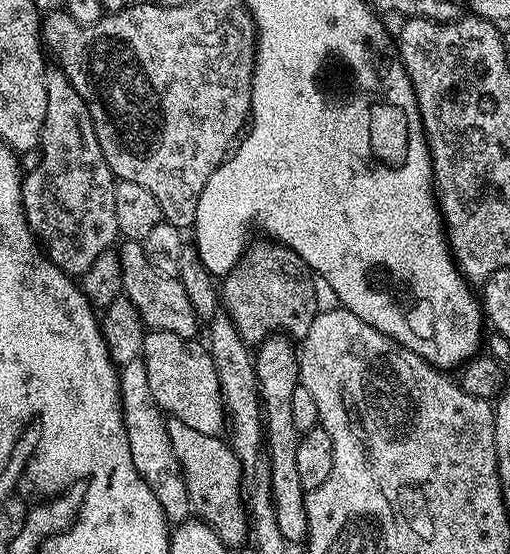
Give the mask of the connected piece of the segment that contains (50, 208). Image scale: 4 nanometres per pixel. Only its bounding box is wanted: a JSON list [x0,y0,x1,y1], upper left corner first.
[20,68,120,276]

